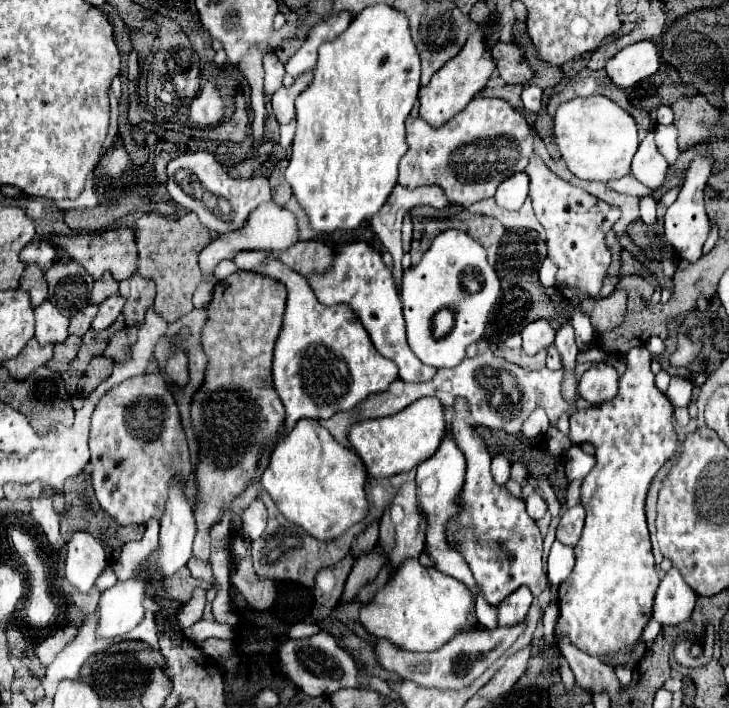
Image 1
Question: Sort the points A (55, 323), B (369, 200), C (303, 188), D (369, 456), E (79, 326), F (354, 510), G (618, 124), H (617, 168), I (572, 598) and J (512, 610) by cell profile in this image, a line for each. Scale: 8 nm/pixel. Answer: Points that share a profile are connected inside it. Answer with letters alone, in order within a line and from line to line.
A
B C
D
E
F
G H
I
J

